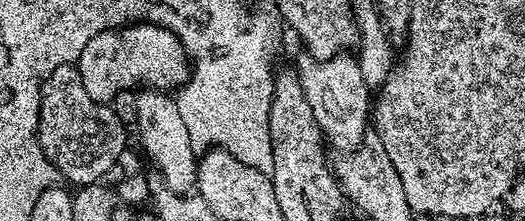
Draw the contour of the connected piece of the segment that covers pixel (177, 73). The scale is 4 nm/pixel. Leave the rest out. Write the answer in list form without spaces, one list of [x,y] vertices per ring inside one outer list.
[[[137,22],[116,29],[103,30],[92,36],[77,61],[81,84],[93,100],[111,104],[121,89],[150,88],[178,91],[187,83],[193,65],[179,37],[154,22]]]

